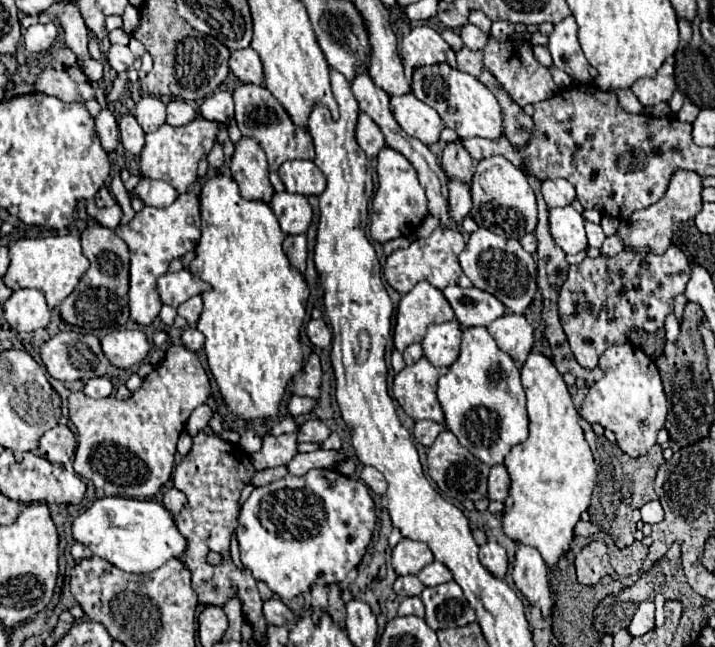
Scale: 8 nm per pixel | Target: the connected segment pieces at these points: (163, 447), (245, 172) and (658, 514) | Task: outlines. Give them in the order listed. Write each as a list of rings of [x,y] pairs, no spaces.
[[[171,345],[165,353],[163,363],[153,369],[151,375],[143,379],[143,385],[139,391],[135,391],[129,399],[119,401],[115,397],[105,399],[91,399],[83,391],[69,395],[69,417],[73,425],[77,427],[79,441],[75,449],[75,471],[89,479],[95,487],[103,489],[105,495],[117,495],[117,497],[133,497],[133,499],[145,499],[153,497],[161,491],[161,487],[169,481],[173,465],[175,465],[175,445],[185,429],[185,423],[195,407],[207,403],[211,395],[211,385],[205,369],[201,367],[197,355],[183,345]]]
[[[241,137],[241,141],[235,143],[235,153],[231,157],[231,175],[239,183],[241,195],[245,199],[261,199],[269,203],[273,197],[265,151],[255,139]]]
[[[649,501],[641,507],[641,521],[643,523],[659,523],[663,519],[663,509],[661,509],[661,503],[659,501]]]

